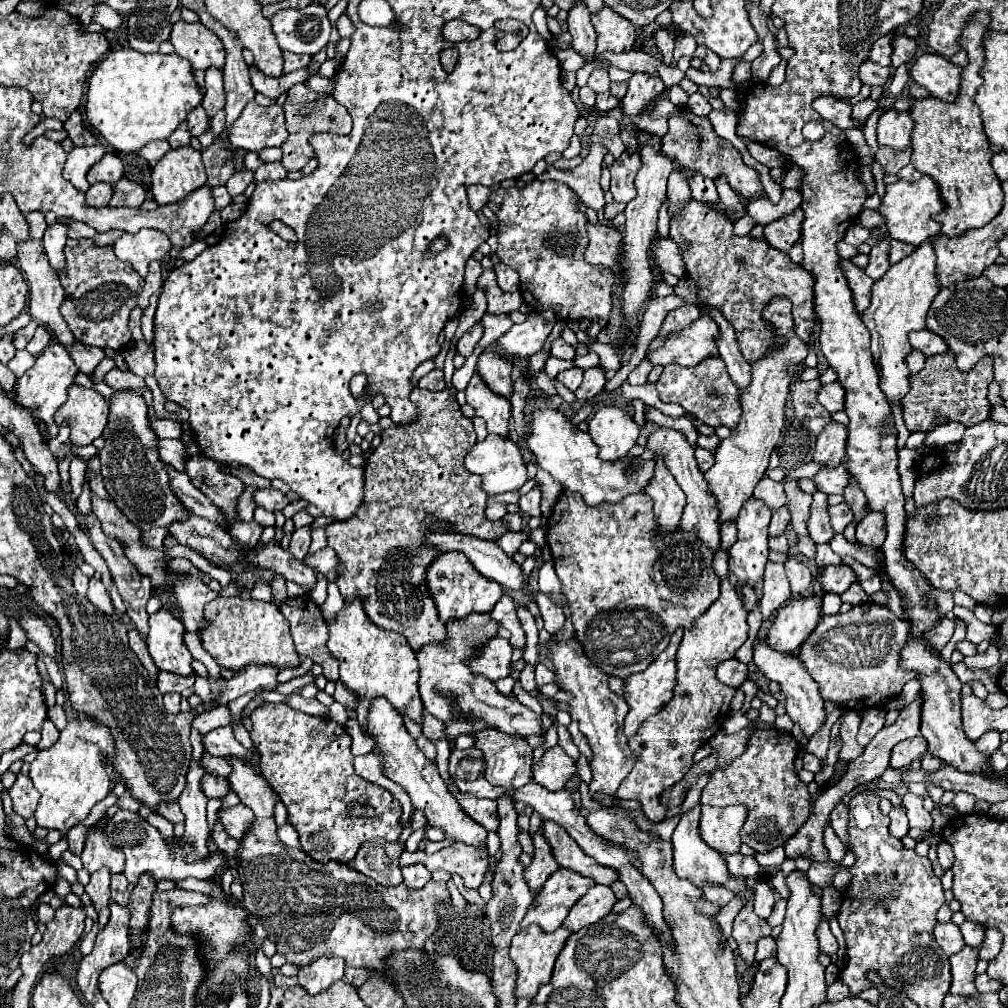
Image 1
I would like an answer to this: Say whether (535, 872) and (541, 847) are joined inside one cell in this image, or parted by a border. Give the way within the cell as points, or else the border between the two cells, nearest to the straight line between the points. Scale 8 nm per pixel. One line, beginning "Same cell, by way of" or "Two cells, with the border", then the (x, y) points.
Same cell, by way of (537, 860)

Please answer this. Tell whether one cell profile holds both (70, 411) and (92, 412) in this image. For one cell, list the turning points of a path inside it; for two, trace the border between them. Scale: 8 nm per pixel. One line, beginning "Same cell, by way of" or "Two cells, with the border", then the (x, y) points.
Same cell, by way of (81, 411)

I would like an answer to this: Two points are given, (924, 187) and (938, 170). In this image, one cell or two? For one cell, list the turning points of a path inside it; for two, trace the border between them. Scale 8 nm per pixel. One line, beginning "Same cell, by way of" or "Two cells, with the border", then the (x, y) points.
Two cells, with the border (923, 174), (928, 174), (928, 177), (933, 178), (937, 182), (941, 196), (946, 204), (945, 211), (934, 217), (942, 226), (941, 233)

